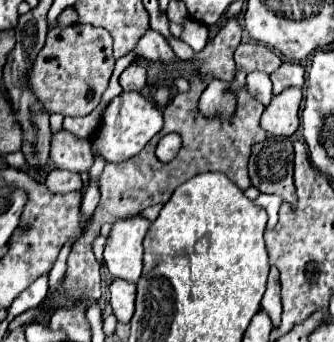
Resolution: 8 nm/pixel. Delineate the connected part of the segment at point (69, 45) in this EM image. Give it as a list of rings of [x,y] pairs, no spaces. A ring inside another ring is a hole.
[[[79,23],[65,29],[53,27],[47,33],[47,43],[37,55],[27,81],[49,113],[83,117],[99,105],[115,67],[111,41],[113,39],[105,29]]]

